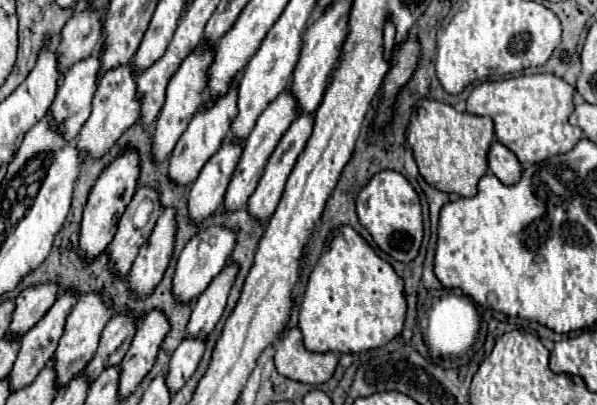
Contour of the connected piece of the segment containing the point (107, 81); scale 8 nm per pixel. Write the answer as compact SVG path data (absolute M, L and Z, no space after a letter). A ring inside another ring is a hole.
M132 63L118 65L116 69L110 69L100 77L100 85L96 89L92 103L92 115L84 123L76 143L84 147L84 155L104 155L104 151L108 151L108 147L112 147L112 143L116 143L116 139L138 121L138 117L140 117L140 95L136 89L134 67Z

